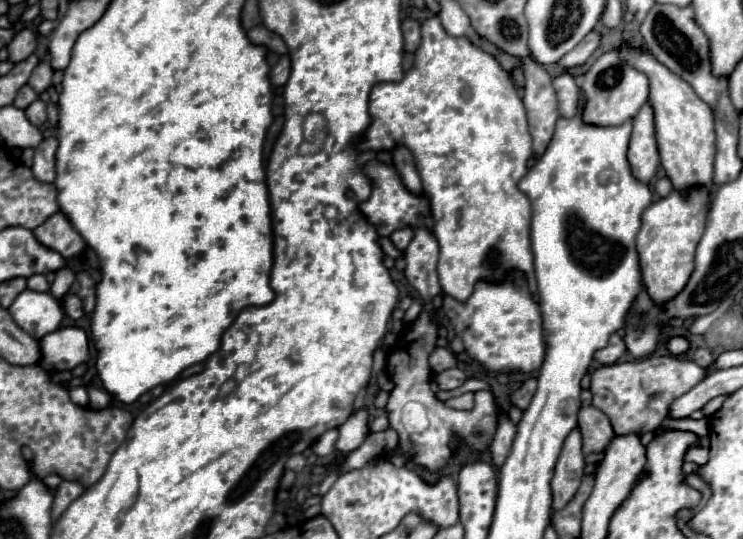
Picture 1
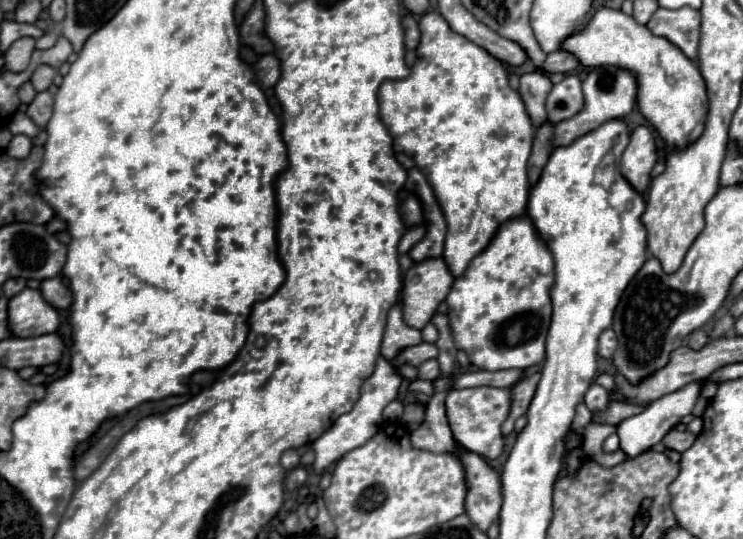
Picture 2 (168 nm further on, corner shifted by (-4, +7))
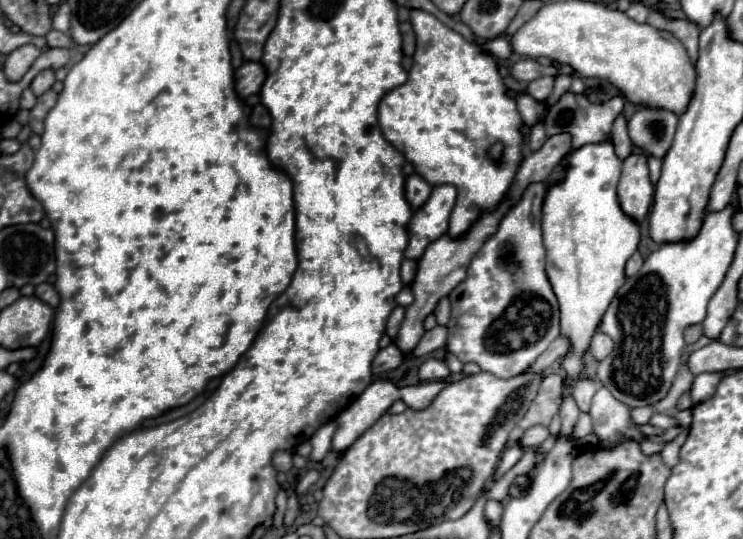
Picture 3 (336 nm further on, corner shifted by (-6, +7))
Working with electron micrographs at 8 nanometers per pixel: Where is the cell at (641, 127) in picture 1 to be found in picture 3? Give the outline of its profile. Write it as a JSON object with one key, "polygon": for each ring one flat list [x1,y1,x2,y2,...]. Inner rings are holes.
{"polygon":[[634,153,624,161,622,167,622,177,618,183,618,203,630,219,642,223,644,217,648,215,652,195,654,195,654,185,650,183,648,177,646,157]]}

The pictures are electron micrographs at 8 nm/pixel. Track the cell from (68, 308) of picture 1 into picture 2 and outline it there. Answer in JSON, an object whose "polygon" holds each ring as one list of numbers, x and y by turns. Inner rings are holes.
{"polygon":[[52,277,52,279,42,281,40,291,46,297,46,301,50,301,50,305,54,305,56,309,70,309,72,301,74,301,72,291,62,283,60,277]]}

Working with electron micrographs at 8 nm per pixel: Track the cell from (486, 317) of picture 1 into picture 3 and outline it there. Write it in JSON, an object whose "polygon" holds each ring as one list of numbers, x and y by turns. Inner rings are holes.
{"polygon":[[532,183,520,203,516,203,502,219,496,235,492,235,474,255,468,275,450,293,452,317,448,321,448,351,462,363,476,363,500,379,512,379,524,373,560,335,560,311,552,285,546,275,546,249,542,243,542,203,546,195,544,183]]}

